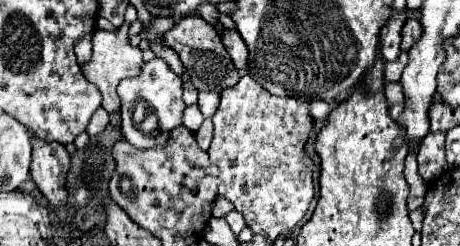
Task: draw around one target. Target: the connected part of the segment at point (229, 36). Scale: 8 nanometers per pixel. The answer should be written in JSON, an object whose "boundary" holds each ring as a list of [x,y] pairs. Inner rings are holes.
{"boundary":[[[224,31],[222,43],[224,43],[226,51],[230,53],[236,69],[240,73],[246,73],[248,71],[248,47],[246,47],[244,39],[240,37],[240,33],[236,33],[236,31]]]}

